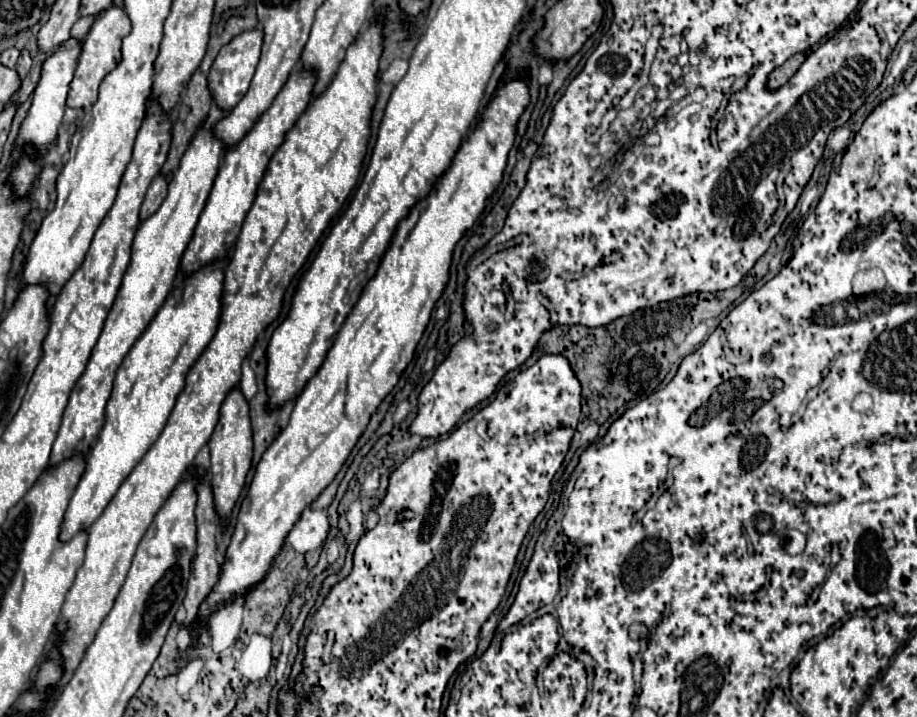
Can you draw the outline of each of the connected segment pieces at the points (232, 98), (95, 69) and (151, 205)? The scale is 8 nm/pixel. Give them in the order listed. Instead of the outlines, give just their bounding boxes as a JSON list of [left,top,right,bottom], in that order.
[[208,29,264,111],[68,7,130,109],[140,175,168,219]]

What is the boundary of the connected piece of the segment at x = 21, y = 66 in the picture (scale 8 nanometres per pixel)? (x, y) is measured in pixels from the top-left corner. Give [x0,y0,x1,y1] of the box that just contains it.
[16,49,32,77]

